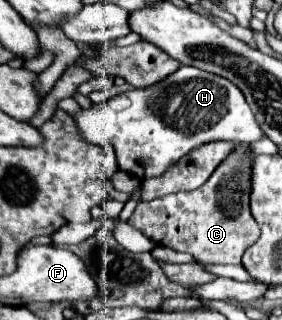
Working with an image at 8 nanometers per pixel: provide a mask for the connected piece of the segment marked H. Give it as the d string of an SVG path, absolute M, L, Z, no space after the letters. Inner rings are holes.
M181 66L173 76L161 80L161 84L153 84L153 88L129 90L127 98L129 106L123 110L113 110L107 102L93 104L89 110L81 110L75 122L85 140L113 146L119 168L141 180L165 172L179 156L203 142L231 140L251 144L263 136L243 92L233 82L193 66ZM177 92L183 94L183 100L179 106L171 106L171 96Z

